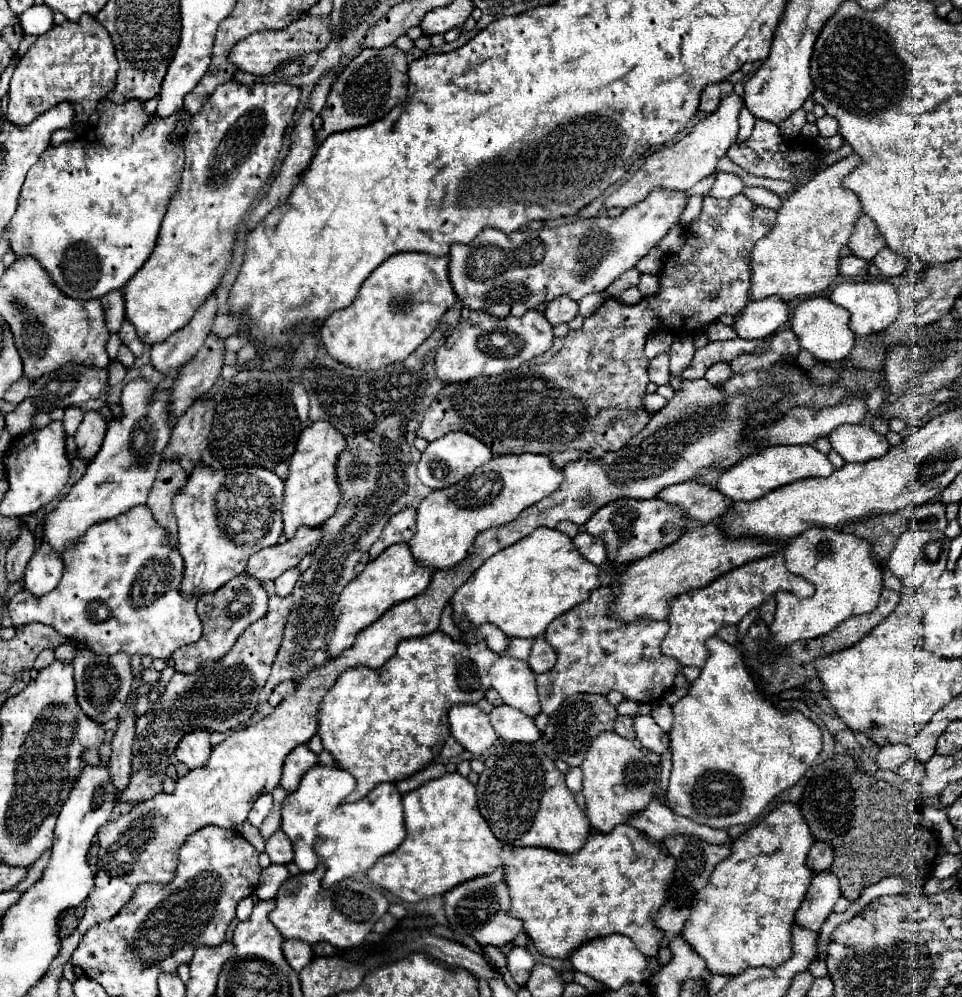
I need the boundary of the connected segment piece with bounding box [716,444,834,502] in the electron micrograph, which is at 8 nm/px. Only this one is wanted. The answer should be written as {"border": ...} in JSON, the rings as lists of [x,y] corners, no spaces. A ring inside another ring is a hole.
{"border":[[[770,446],[762,448],[756,454],[750,454],[742,458],[738,464],[734,464],[730,470],[726,470],[720,476],[720,482],[716,484],[718,492],[728,496],[734,502],[752,502],[762,498],[766,492],[772,492],[780,486],[786,486],[790,482],[812,478],[812,476],[830,476],[834,472],[834,466],[830,464],[828,456],[818,452],[814,446]]]}

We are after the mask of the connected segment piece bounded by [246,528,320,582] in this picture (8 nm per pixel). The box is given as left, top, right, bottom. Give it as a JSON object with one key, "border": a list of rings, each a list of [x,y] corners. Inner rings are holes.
{"border":[[[298,528],[298,534],[284,544],[264,548],[248,558],[246,572],[256,580],[276,580],[282,572],[294,568],[320,542],[320,528]]]}

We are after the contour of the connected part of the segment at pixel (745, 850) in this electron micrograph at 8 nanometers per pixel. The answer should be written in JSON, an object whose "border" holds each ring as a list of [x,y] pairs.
{"border":[[[780,802],[760,824],[750,828],[746,834],[732,842],[732,852],[712,872],[704,890],[696,892],[690,918],[686,920],[682,934],[688,944],[704,958],[712,974],[734,976],[746,968],[768,966],[776,968],[788,960],[792,952],[792,924],[794,914],[804,900],[812,870],[806,864],[806,854],[812,848],[814,838],[804,822],[804,814],[794,802]]]}

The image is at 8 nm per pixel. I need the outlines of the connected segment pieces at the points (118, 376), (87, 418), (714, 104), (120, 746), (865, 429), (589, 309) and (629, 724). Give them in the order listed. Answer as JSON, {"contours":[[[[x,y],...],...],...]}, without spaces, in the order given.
{"contours":[[[[110,362],[110,384],[120,384],[126,378],[126,368],[120,362]]],[[[88,410],[84,414],[82,424],[78,426],[78,432],[74,434],[78,454],[90,460],[100,450],[104,436],[106,436],[106,420],[104,420],[104,416],[98,410]]],[[[716,84],[704,88],[702,98],[700,98],[700,112],[704,114],[712,114],[716,112],[716,108],[720,106],[720,88]]],[[[126,708],[126,716],[120,722],[118,730],[112,738],[112,756],[110,756],[110,774],[116,784],[116,790],[128,786],[130,778],[130,760],[132,760],[132,732],[134,732],[134,712],[132,708]]],[[[842,424],[828,436],[832,448],[846,462],[866,462],[888,452],[886,436],[874,432],[868,424]]],[[[590,294],[590,296],[586,296],[586,298],[582,298],[582,304],[580,304],[580,314],[586,318],[586,316],[590,316],[602,302],[606,300],[606,294]]],[[[618,716],[614,732],[618,732],[624,738],[632,738],[634,740],[634,718],[632,716]]]]}

